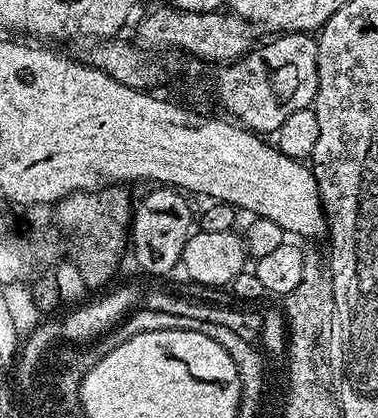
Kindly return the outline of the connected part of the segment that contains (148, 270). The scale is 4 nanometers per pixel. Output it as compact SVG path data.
M155 185L150 189L152 191L140 203L138 200L137 206L134 208L129 228L129 247L130 250L135 250L135 263L145 274L167 275L174 267L176 270L180 266L187 239L193 233L191 207L187 204L188 196L182 190L162 185Z

